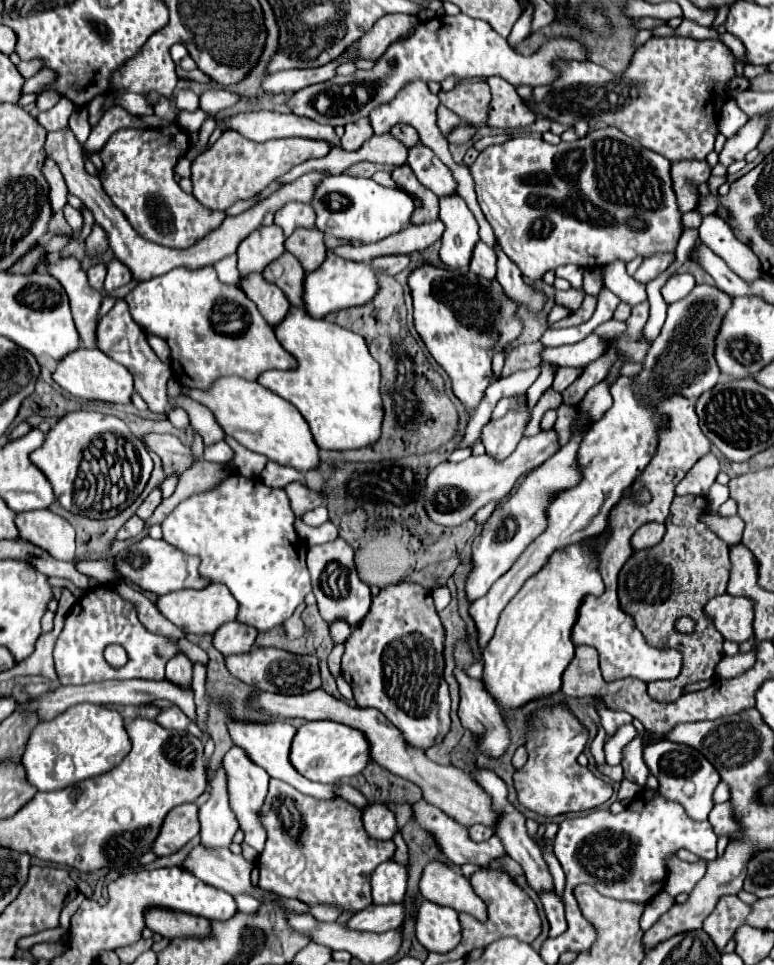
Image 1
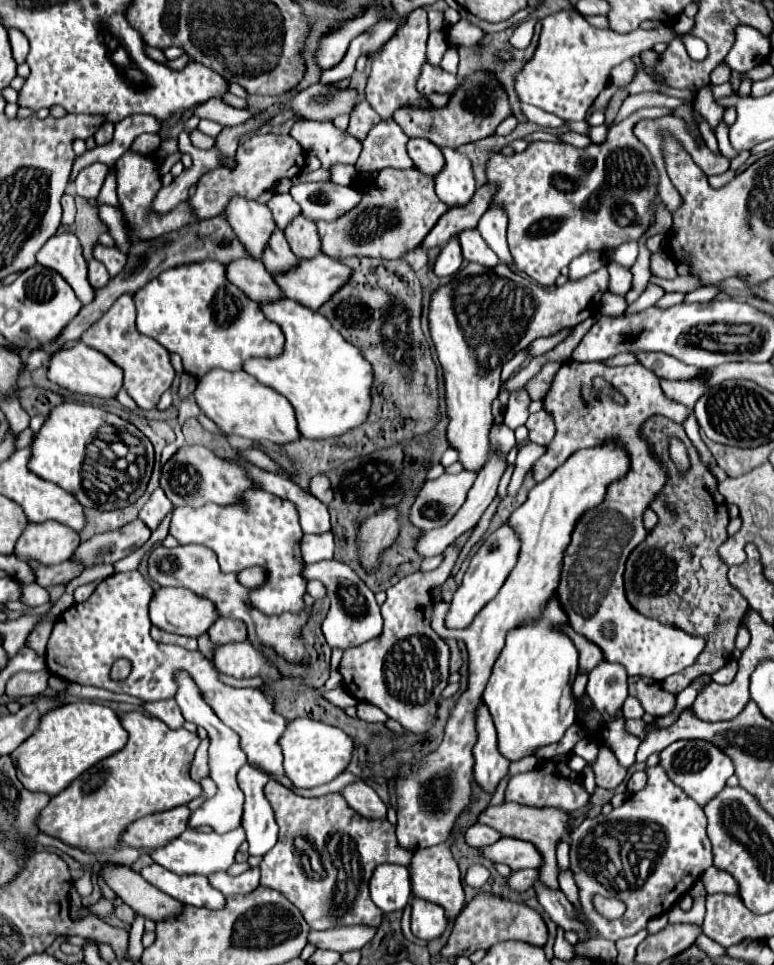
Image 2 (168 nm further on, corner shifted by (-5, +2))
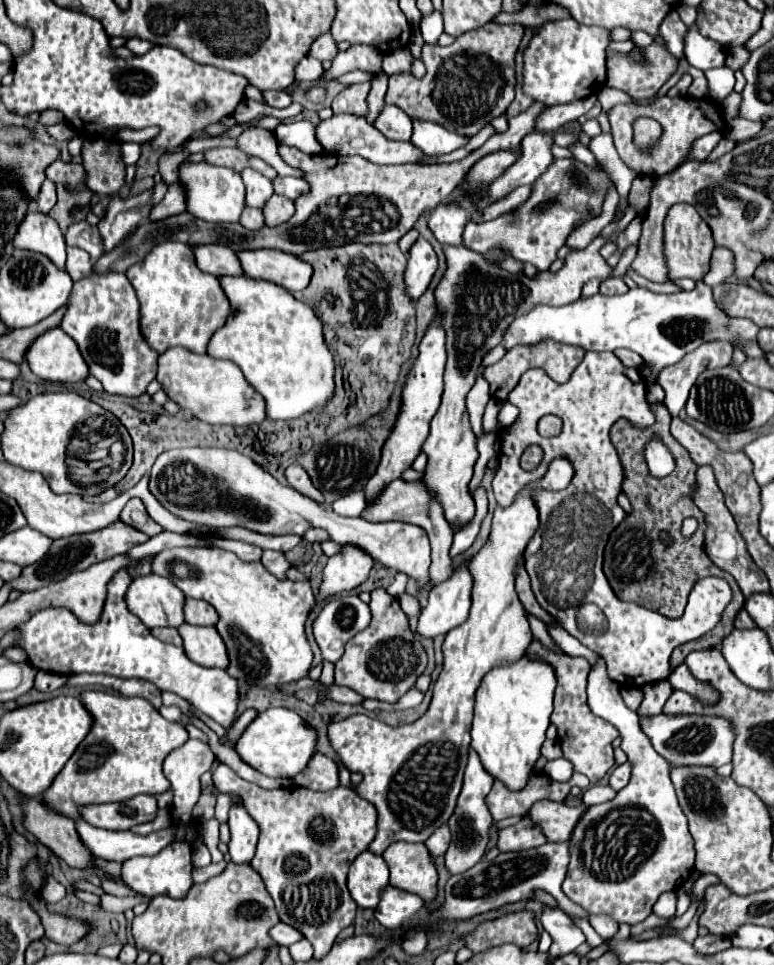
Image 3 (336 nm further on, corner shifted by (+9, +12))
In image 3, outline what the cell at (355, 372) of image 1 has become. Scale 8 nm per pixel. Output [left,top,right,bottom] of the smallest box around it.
[207,275,335,419]

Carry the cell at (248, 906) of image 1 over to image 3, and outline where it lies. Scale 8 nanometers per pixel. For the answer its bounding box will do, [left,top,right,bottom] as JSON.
[229,805,259,863]

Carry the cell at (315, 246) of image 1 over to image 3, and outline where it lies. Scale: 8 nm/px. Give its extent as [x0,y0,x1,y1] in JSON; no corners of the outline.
[263,195,295,227]

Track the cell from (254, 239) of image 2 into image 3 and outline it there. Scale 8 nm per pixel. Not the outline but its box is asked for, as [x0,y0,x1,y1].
[179,161,245,223]

